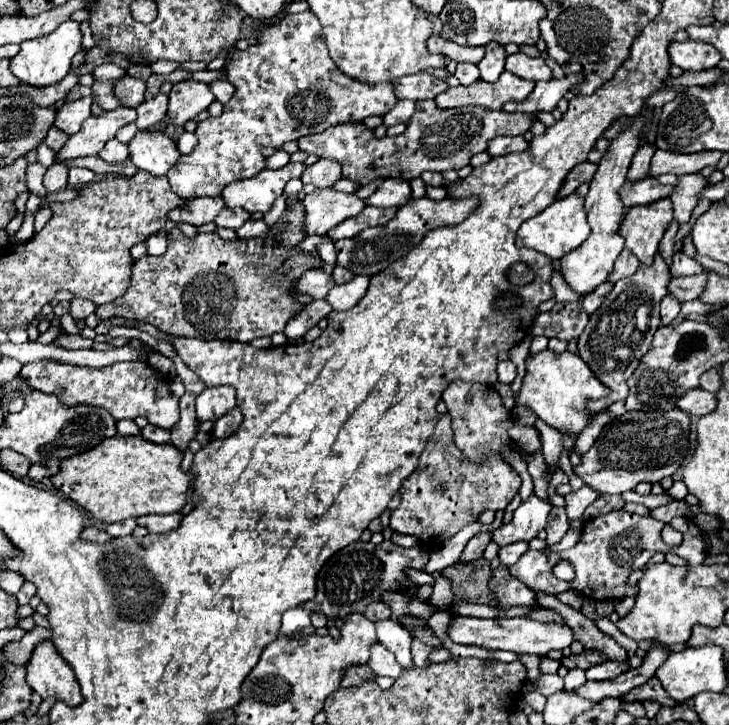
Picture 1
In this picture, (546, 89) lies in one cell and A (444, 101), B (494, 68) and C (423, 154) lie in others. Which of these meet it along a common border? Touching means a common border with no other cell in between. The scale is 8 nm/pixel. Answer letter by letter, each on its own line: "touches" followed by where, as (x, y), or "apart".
A: touches (521, 99)
B: apart
C: touches (518, 112)

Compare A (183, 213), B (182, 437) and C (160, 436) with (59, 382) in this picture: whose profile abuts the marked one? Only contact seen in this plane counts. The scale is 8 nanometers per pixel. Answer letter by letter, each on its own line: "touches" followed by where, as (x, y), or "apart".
A: apart
B: touches (179, 415)
C: touches (159, 427)

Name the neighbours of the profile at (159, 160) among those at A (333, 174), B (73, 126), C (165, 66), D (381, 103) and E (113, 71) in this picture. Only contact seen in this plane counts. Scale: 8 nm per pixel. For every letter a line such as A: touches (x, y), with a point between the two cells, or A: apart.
A: apart
B: apart
C: apart
D: touches (174, 166)
E: apart

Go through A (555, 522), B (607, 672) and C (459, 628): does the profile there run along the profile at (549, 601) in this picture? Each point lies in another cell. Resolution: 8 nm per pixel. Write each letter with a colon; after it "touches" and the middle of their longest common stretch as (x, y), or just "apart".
A: apart
B: touches (617, 659)
C: touches (572, 629)

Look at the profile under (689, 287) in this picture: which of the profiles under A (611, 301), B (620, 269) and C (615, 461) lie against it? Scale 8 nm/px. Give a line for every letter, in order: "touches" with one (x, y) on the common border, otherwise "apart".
A: touches (667, 283)
B: apart
C: apart

